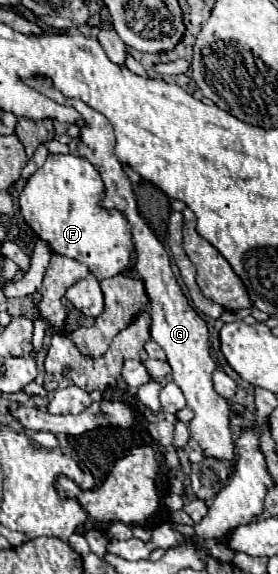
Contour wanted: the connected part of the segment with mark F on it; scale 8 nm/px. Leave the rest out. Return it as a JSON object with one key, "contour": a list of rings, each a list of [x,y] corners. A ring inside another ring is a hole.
{"contour":[[[70,153],[48,155],[46,163],[26,181],[26,187],[20,193],[20,209],[30,229],[40,239],[48,241],[54,253],[72,257],[84,263],[98,279],[106,279],[122,273],[130,263],[132,235],[130,225],[120,211],[100,207],[102,197],[102,177],[88,159]],[[102,233],[108,235],[108,241],[102,241]]]}

